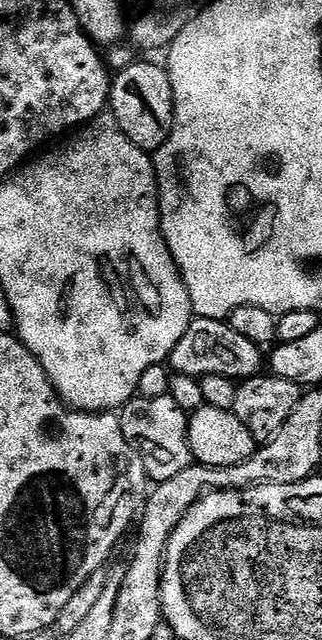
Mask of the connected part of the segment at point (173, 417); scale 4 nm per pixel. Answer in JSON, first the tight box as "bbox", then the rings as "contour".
{"bbox":[118,394,193,484],"contour":[[[170,394],[157,396],[157,400],[145,400],[136,396],[126,406],[122,407],[121,413],[118,415],[119,427],[129,444],[129,448],[133,448],[133,452],[141,460],[148,479],[152,483],[158,484],[169,480],[173,476],[177,476],[177,472],[185,472],[185,468],[192,465],[193,459],[187,439],[188,417],[188,411],[177,408],[177,400],[173,400]]]}

